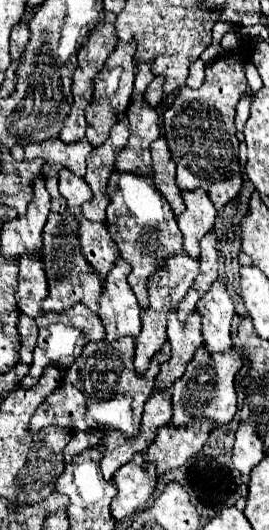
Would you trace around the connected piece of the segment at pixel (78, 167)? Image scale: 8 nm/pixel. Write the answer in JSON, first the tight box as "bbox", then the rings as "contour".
{"bbox":[25,138,93,176],"contour":[[[47,138],[41,144],[29,144],[25,158],[45,158],[47,164],[42,174],[57,174],[59,168],[69,168],[77,176],[85,176],[85,158],[93,150],[87,138],[75,144],[65,144],[59,138]]]}

